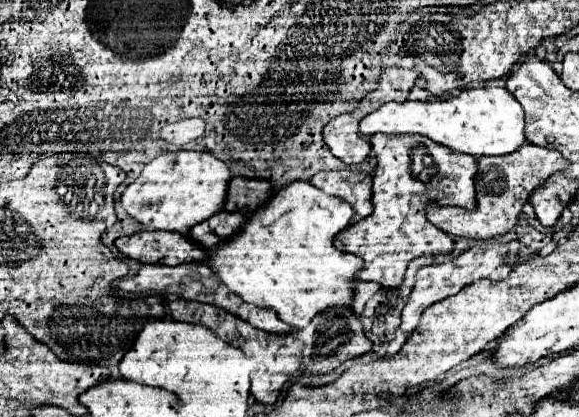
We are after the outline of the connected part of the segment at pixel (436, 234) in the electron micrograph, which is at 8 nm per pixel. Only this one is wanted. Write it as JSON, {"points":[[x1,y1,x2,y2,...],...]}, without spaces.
{"points":[[371,136,371,154,377,158,373,174,373,214,345,228,335,238,335,248,363,258,365,266,357,280,371,280,385,288,397,288,403,282,407,264,423,254,449,254,453,240,425,218,425,204,435,198,443,204,475,208,473,178,477,160,451,152,423,136]]}

